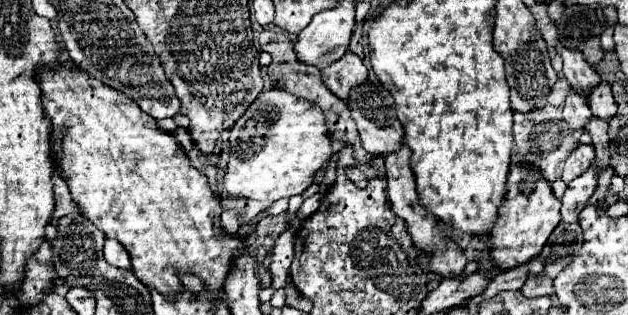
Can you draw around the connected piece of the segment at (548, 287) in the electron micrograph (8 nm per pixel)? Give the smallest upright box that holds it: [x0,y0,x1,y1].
[521,273,555,299]

